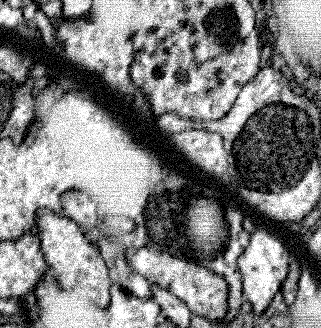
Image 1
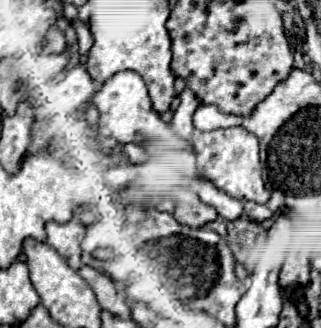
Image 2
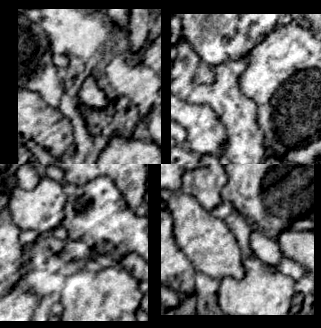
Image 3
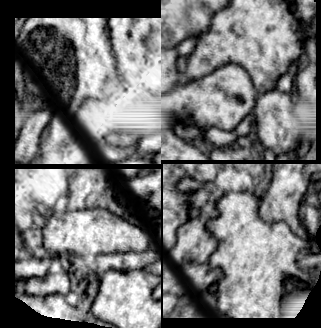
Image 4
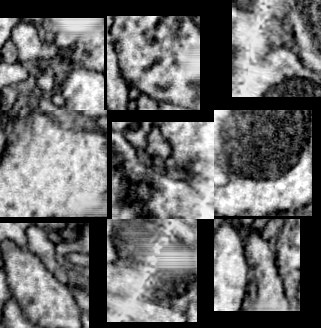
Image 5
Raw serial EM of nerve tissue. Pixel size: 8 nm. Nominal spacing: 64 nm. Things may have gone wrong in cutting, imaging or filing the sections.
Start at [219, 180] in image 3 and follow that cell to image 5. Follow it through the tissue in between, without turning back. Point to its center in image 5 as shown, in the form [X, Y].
[36, 239]

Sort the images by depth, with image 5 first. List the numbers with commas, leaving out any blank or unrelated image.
5, 1, 2, 4, 3

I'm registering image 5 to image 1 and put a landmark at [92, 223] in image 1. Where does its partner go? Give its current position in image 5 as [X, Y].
[53, 256]

